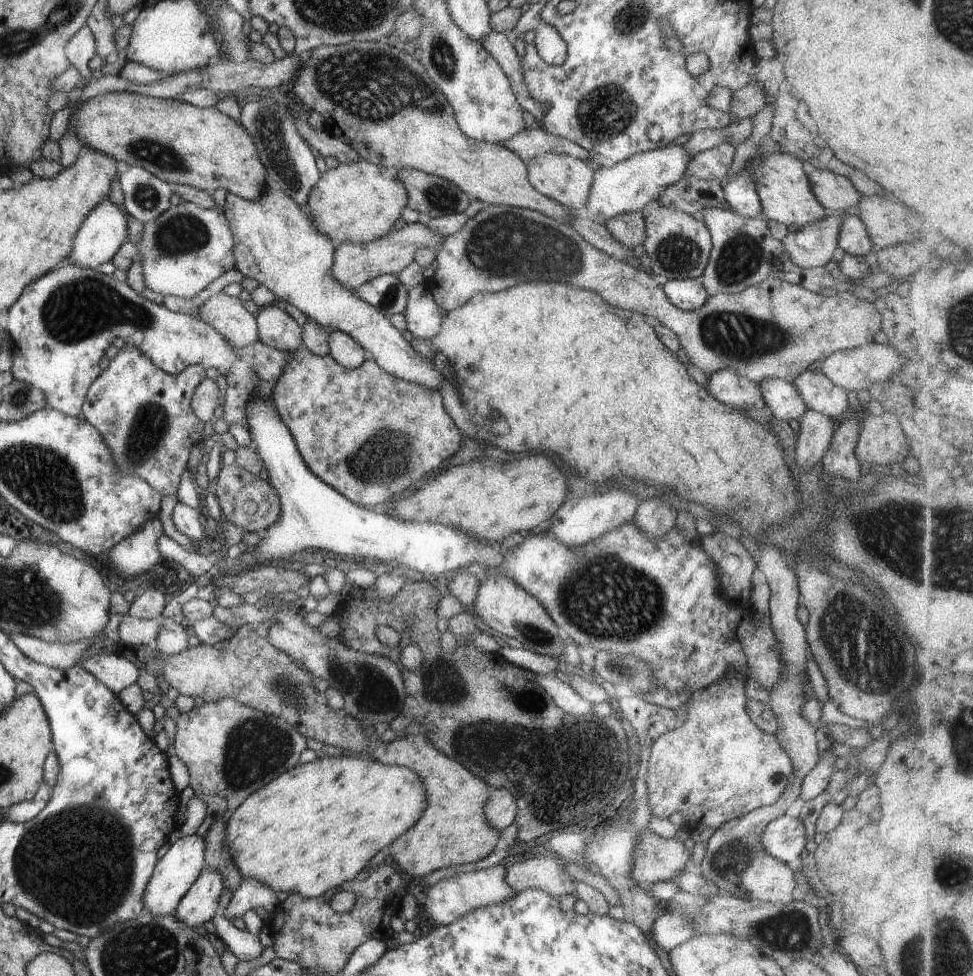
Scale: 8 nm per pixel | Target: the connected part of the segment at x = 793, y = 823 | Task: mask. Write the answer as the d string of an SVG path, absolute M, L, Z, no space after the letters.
M786 814L770 821L760 837L765 851L786 864L803 856L807 843L802 821Z

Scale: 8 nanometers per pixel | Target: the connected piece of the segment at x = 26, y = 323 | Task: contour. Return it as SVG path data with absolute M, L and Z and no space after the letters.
M67 263L41 276L24 290L21 298L9 310L6 334L13 354L10 370L13 378L39 388L46 395L48 407L77 418L82 415L82 405L90 385L100 376L100 360L116 338L122 338L126 345L130 342L138 346L142 354L150 358L160 370L171 375L177 375L188 365L202 365L206 369L214 367L221 374L227 374L228 388L218 416L222 416L229 426L241 424L246 428L247 404L256 395L270 398L275 382L282 374L282 367L294 358L294 354L272 348L260 340L235 349L197 316L175 313L163 304L157 305L140 296L128 283L114 279L112 274L105 275L96 269Z

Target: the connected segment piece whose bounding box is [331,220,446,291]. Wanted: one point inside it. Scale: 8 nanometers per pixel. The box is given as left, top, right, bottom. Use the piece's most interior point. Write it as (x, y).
(354, 264)

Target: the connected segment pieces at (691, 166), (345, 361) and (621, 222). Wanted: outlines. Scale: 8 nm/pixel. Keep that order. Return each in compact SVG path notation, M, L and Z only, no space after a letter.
M726 142L699 152L688 162L685 174L705 181L722 179L732 164L735 149L732 143Z
M331 330L328 342L329 354L347 369L359 367L369 357L367 350L345 332Z
M641 211L619 214L614 218L609 218L605 225L616 242L632 250L643 244L647 235L645 218Z

